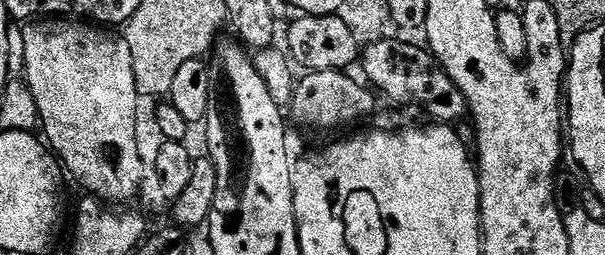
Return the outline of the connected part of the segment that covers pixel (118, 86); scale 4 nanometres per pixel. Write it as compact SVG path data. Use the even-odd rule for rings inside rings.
M39 18L34 22L27 22L23 28L23 64L27 67L25 81L27 87L31 89L33 98L36 100L38 119L41 121L41 132L45 137L46 143L52 152L61 161L62 167L68 173L71 172L79 179L79 184L83 188L88 188L92 197L104 202L110 202L115 206L123 206L126 200L131 200L140 195L142 186L142 166L141 157L137 152L137 100L141 97L140 85L135 83L133 74L133 54L129 54L129 46L122 35L114 36L114 31L108 30L103 26L96 26L91 22L80 22L75 18Z

